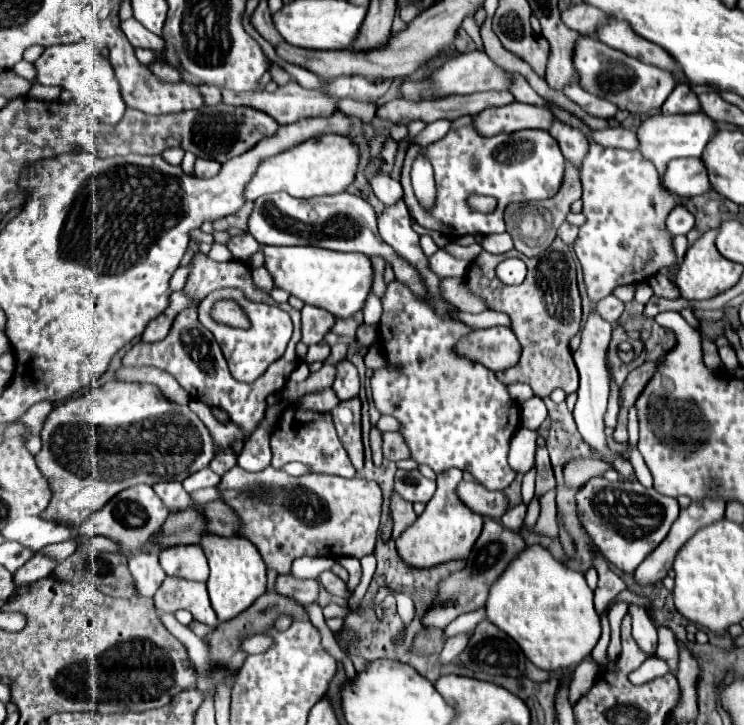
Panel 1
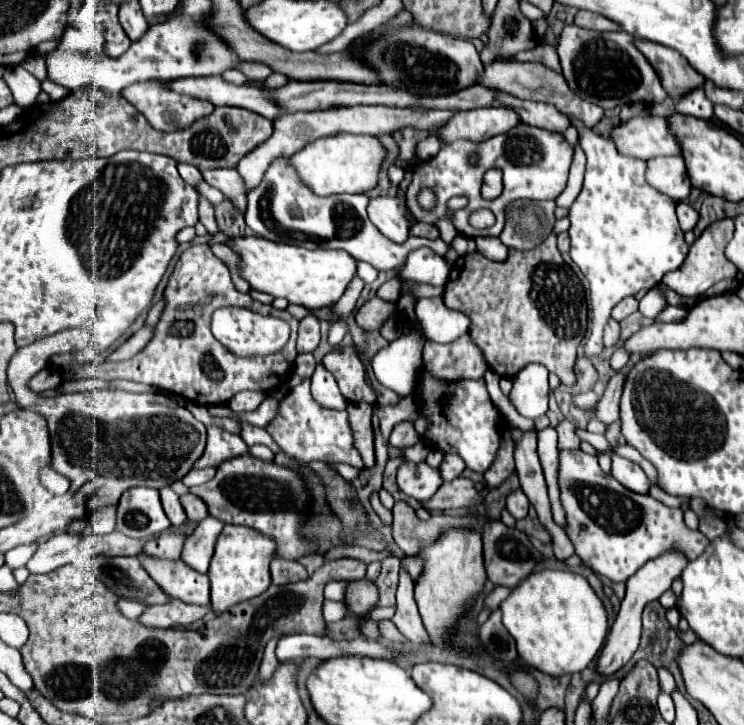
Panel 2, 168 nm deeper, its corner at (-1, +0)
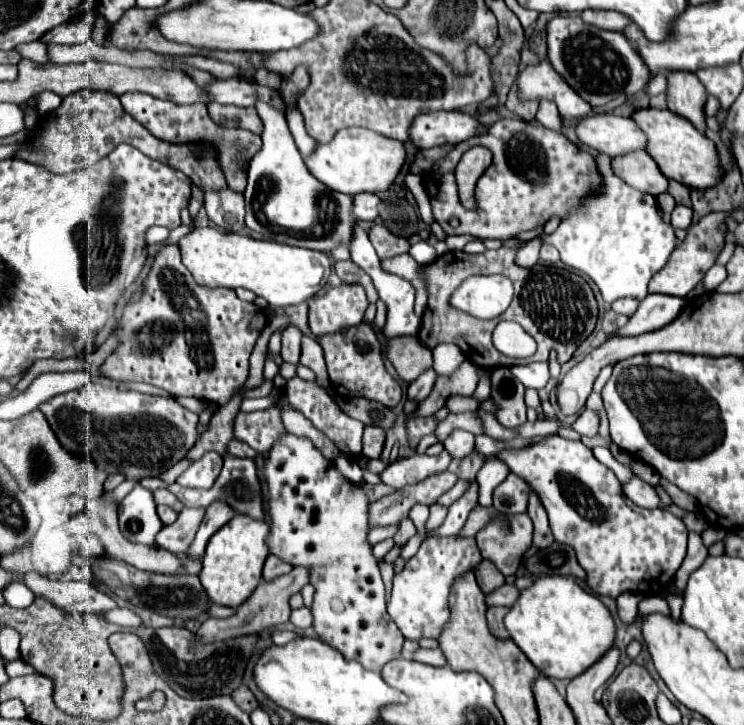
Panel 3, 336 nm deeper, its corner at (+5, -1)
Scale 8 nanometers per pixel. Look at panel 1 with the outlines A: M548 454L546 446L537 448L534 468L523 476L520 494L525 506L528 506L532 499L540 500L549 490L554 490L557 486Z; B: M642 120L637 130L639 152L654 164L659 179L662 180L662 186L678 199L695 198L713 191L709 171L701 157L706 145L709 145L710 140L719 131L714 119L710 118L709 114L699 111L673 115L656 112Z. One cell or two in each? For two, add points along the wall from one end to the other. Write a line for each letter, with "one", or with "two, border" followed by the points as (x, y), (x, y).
A: two, border (535, 465), (535, 482), (534, 498)
B: two, border (700, 157), (675, 157), (666, 167), (662, 179)

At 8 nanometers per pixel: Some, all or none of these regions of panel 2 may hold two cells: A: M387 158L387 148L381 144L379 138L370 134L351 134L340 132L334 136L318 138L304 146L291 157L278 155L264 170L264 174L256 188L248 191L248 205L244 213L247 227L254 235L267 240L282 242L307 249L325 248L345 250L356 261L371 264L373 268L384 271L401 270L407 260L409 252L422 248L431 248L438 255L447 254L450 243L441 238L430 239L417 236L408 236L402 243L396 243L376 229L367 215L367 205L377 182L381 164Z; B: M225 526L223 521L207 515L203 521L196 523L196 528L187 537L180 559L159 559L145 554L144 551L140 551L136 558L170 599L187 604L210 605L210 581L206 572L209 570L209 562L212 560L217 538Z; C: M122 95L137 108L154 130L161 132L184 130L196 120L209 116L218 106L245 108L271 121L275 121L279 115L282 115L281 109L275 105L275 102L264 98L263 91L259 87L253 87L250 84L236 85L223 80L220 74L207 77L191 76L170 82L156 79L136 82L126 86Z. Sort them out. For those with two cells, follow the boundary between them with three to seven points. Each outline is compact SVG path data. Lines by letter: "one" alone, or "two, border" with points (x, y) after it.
A: two, border (290, 157), (290, 164), (300, 179), (319, 195), (343, 192), (368, 194)
B: two, border (180, 558), (191, 568), (205, 573)
C: two, border (165, 82), (176, 93), (207, 99), (215, 106)

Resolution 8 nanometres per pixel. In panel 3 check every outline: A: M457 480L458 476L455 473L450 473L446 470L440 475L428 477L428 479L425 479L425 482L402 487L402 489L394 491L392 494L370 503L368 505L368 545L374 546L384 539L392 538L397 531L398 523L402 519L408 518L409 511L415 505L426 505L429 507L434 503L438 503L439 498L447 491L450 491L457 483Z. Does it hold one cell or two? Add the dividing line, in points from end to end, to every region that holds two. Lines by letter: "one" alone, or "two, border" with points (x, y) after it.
A: two, border (397, 524), (375, 526), (368, 530)

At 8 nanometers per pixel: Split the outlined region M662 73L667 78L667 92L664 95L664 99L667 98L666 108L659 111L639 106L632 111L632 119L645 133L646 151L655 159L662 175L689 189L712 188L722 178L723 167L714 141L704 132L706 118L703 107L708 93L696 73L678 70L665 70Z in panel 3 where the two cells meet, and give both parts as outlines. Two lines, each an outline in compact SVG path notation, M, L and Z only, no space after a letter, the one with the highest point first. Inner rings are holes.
M665 70L662 73L667 78L667 92L664 95L667 110L685 117L696 130L704 132L706 118L703 107L708 93L697 74L678 70Z
M637 107L636 110L632 111L631 116L634 122L637 122L637 126L645 133L647 138L646 151L655 159L662 175L665 175L668 179L674 179L689 187L689 189L702 190L712 188L714 184L718 184L720 178L722 178L723 167L721 167L719 151L717 151L714 141L709 139L705 132L696 130L693 123L689 122L688 119L668 111L667 108L663 108L663 111L659 111L659 109L642 109L645 107Z

